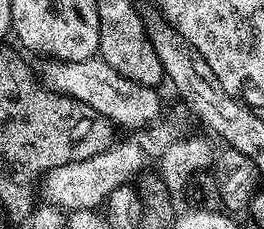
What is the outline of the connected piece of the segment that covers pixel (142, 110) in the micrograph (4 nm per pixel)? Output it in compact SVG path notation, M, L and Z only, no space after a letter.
M100 57L87 61L68 63L62 59L49 59L39 67L39 78L50 91L58 91L61 95L71 97L75 101L83 101L97 115L107 117L118 128L147 128L149 124L162 118L161 99L158 92L151 87L144 87L135 81L127 81L111 65L107 65Z

